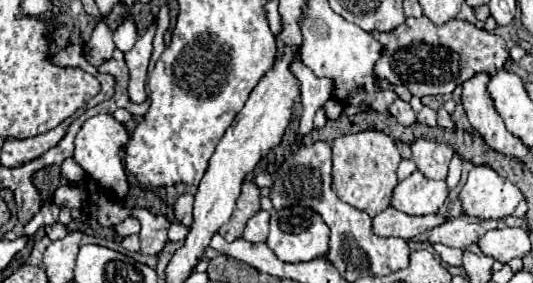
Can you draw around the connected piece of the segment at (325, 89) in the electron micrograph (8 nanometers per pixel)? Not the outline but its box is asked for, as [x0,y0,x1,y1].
[292,60,332,140]

